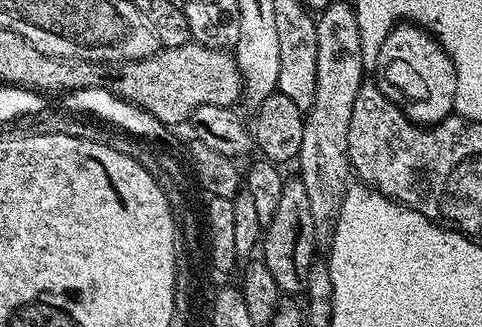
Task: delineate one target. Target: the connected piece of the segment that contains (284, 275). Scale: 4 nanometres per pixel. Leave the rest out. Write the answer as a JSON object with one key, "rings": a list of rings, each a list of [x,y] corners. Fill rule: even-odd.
{"rings":[[[300,177],[285,179],[283,193],[279,193],[279,206],[273,220],[263,227],[263,238],[259,244],[259,255],[265,268],[275,279],[275,285],[286,296],[302,294],[310,271],[314,270],[313,246],[317,243],[319,228],[311,217],[311,204],[307,201],[307,189],[303,189]]]}

